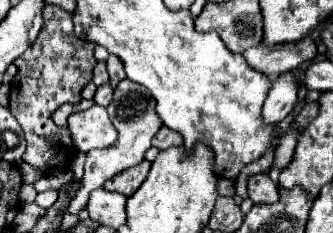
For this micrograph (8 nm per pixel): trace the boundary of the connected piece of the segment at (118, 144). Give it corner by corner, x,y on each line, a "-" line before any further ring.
124,80
118,84
114,98
108,106
108,114
110,120
114,124
114,128
118,130
118,140
114,142
112,148
106,150
92,150
86,154
86,170
80,182
80,190
76,190
76,198
72,198
72,206
68,206
68,212
78,214
80,210
86,208
88,196
92,190
100,188
106,180
110,180
112,176
120,174
126,168
132,168
136,164
140,164
144,160
144,152
152,146
152,138
154,134
162,128
162,120
156,114
156,102
152,98
152,94
148,94
148,90
132,80

